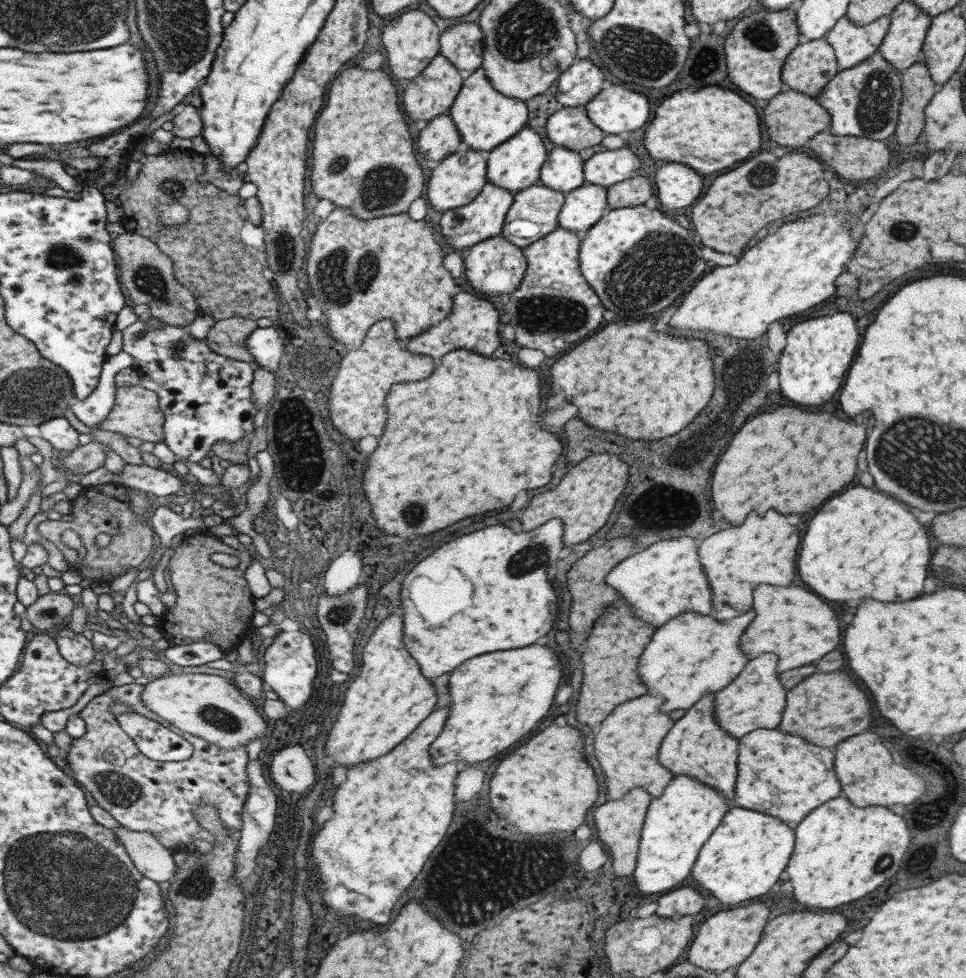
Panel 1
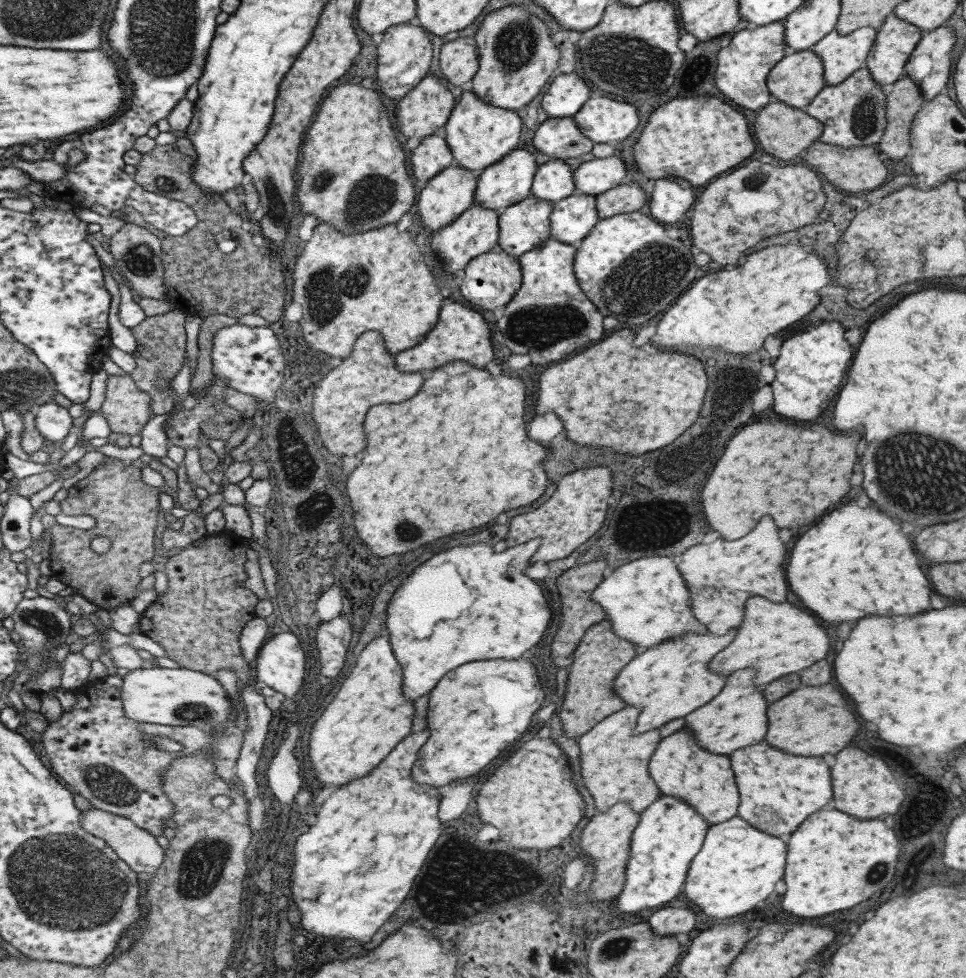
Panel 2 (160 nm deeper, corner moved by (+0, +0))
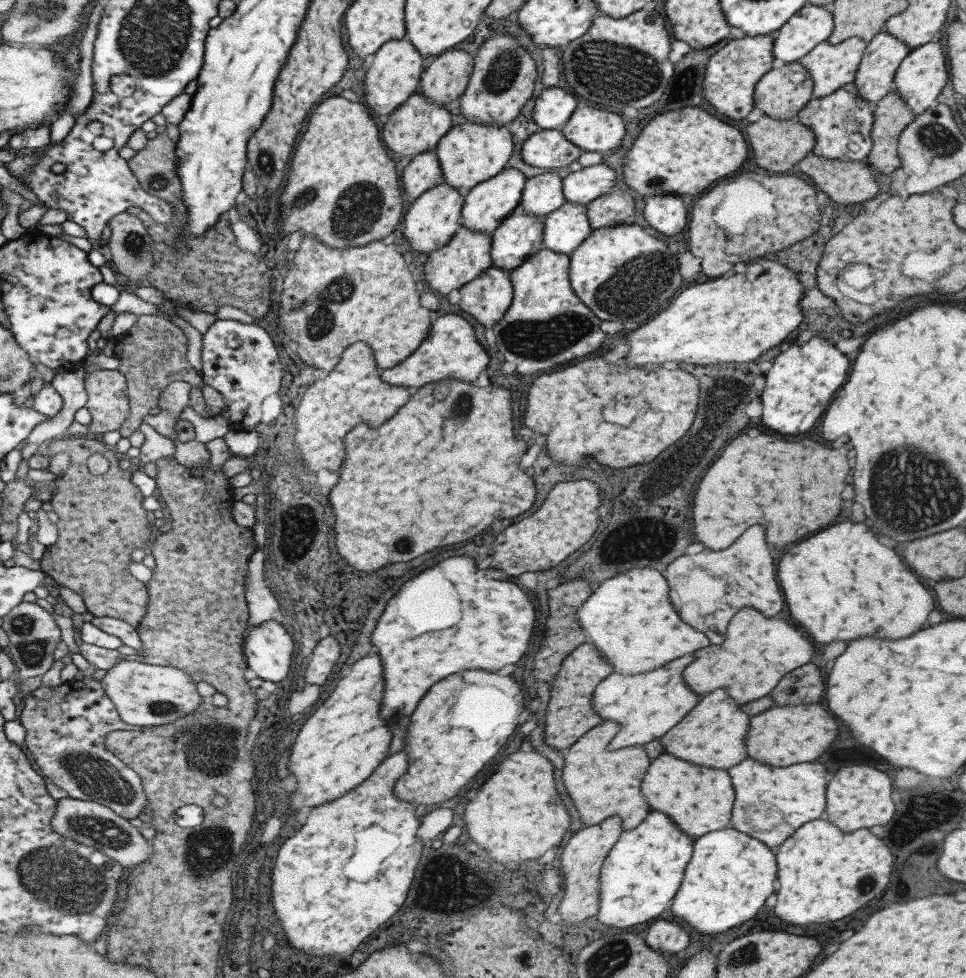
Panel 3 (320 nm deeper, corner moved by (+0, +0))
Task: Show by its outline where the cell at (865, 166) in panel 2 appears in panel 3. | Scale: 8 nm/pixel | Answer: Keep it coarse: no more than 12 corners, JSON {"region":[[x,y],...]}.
{"region":[[809,151],[795,168],[837,204],[874,198],[865,160],[828,160]]}

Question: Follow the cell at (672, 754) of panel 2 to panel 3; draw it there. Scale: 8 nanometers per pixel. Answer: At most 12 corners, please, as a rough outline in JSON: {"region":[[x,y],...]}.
{"region":[[661,752],[639,790],[693,840],[729,826],[726,770]]}

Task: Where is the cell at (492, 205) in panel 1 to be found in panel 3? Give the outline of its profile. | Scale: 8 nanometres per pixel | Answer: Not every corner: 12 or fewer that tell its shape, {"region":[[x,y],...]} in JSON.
{"region":[[460,226],[423,260],[442,296],[492,264],[491,238]]}

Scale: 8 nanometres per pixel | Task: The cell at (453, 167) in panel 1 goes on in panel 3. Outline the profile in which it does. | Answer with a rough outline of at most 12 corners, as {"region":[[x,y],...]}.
{"region":[[442,182],[404,214],[403,238],[422,259],[460,229],[464,194]]}

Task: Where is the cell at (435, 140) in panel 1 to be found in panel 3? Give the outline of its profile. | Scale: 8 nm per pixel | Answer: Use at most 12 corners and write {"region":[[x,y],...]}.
{"region":[[434,150],[409,158],[401,174],[407,202],[442,183]]}

